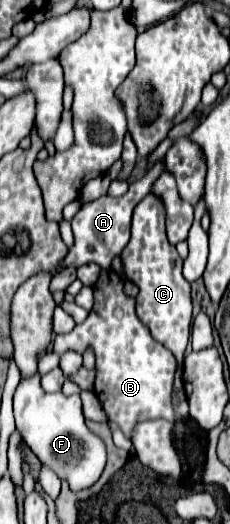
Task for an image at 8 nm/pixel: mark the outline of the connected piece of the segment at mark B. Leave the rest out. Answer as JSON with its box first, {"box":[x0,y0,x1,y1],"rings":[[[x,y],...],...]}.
{"box":[54,270,176,436],"rings":[[[104,270],[94,288],[94,308],[90,310],[88,318],[78,324],[68,334],[58,334],[54,340],[54,352],[64,354],[66,350],[84,352],[88,346],[94,348],[96,354],[96,396],[98,400],[106,400],[106,414],[112,422],[116,422],[126,436],[130,436],[130,428],[138,424],[138,420],[174,420],[174,408],[172,408],[172,380],[176,372],[176,358],[170,350],[166,350],[160,342],[156,342],[150,334],[150,330],[140,322],[136,316],[136,300],[124,294],[124,282],[122,278],[112,272]]]}

